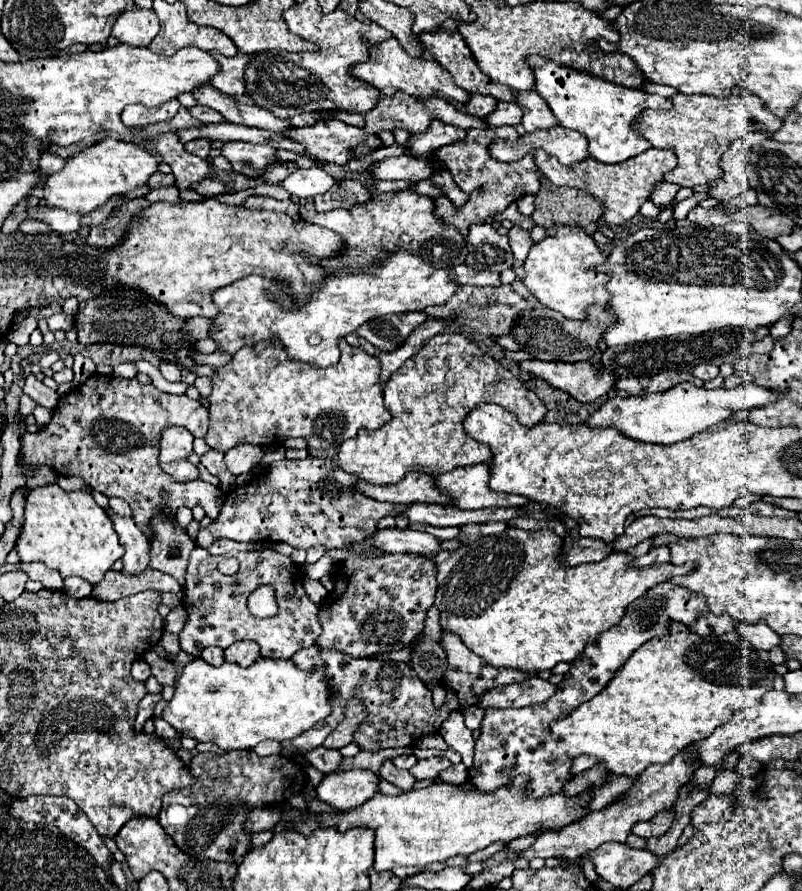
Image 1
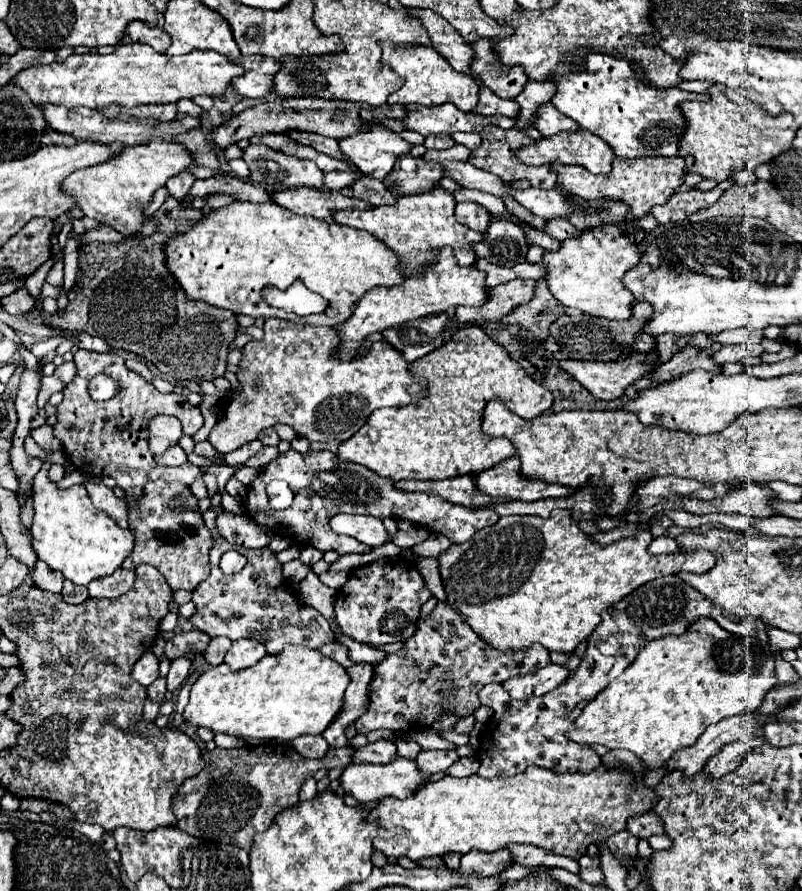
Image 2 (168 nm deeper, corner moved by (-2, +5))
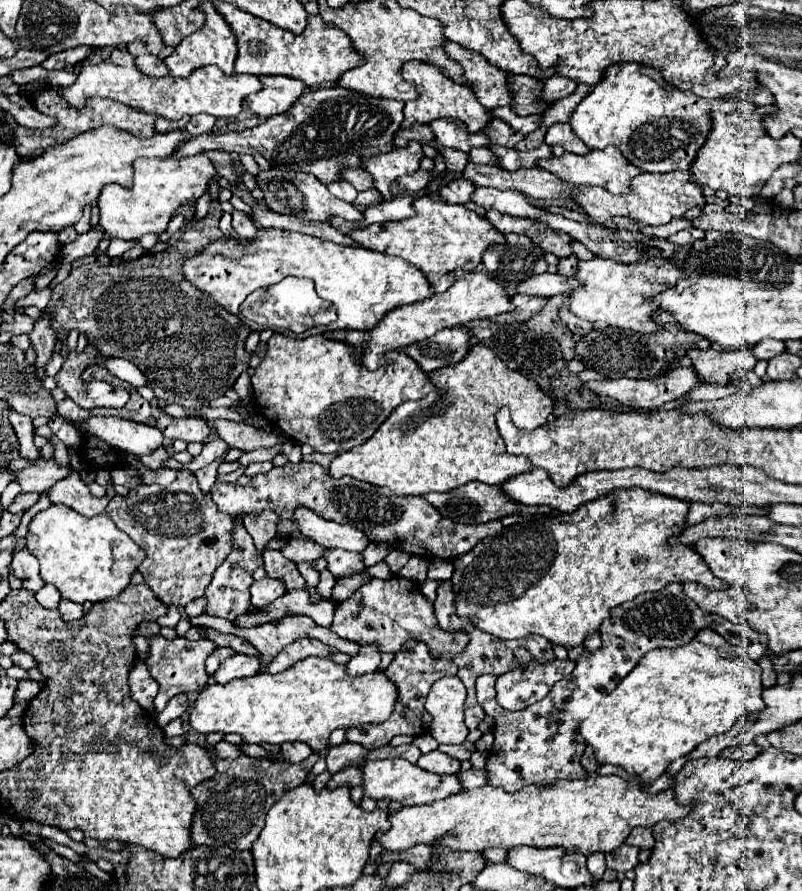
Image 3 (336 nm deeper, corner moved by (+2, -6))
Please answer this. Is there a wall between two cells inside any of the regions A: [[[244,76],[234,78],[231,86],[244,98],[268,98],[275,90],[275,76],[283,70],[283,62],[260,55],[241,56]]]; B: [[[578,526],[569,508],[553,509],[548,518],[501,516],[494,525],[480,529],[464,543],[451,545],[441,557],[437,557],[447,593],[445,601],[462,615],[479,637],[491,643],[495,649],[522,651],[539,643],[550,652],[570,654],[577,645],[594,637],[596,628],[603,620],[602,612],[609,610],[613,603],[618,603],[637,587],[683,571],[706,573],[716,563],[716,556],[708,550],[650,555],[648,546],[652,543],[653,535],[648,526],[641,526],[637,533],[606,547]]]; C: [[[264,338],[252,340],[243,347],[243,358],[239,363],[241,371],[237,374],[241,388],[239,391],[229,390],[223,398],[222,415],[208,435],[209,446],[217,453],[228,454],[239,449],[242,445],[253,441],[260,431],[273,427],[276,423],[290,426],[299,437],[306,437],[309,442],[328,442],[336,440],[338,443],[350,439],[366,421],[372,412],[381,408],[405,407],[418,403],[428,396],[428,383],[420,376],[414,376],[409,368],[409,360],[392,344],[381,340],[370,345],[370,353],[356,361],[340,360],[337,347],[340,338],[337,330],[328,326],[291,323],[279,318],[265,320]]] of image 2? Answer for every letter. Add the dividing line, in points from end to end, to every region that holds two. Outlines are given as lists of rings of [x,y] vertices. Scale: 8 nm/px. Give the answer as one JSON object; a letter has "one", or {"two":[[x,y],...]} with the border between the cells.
{"A":"one","B":"one","C":"one"}

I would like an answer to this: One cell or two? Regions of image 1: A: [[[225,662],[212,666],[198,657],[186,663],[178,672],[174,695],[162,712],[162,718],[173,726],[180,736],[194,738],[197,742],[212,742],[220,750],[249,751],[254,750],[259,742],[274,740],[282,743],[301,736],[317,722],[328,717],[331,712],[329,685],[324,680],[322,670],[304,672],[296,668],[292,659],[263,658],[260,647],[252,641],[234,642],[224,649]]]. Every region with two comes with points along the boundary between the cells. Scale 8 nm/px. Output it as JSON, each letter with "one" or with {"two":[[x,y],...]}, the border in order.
{"A":{"two":[[261,657],[247,667],[235,662],[225,662]]}}

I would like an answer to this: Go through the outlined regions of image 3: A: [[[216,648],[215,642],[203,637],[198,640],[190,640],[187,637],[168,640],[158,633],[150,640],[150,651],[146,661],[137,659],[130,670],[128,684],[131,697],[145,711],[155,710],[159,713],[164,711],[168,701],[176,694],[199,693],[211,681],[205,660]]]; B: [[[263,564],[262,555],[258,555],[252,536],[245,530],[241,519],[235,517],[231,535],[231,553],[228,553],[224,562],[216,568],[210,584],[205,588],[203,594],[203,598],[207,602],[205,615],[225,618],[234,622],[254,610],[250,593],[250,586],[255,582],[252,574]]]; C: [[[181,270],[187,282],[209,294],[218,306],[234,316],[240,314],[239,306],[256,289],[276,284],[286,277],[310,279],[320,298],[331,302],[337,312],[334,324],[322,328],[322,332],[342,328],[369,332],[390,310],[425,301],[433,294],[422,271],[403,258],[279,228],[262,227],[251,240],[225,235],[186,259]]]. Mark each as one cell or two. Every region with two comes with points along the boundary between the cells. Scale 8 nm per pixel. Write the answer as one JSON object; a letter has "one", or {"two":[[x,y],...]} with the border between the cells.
{"A":{"two":[[146,661],[148,672],[158,684],[157,694],[152,701],[154,709]]},"B":"one","C":"one"}

